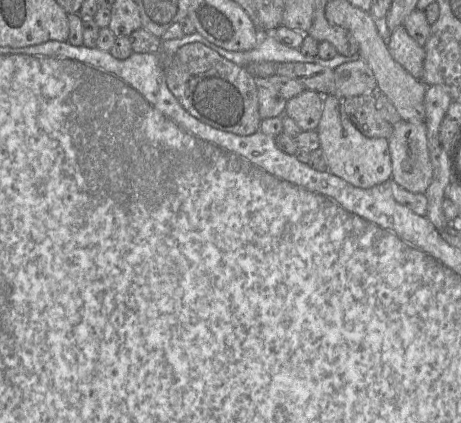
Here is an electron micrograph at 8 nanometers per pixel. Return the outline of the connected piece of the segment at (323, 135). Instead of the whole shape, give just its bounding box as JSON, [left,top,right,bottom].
[316,94,392,189]

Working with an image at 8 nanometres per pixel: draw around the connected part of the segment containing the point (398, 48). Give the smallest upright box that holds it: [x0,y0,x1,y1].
[386,25,425,80]

